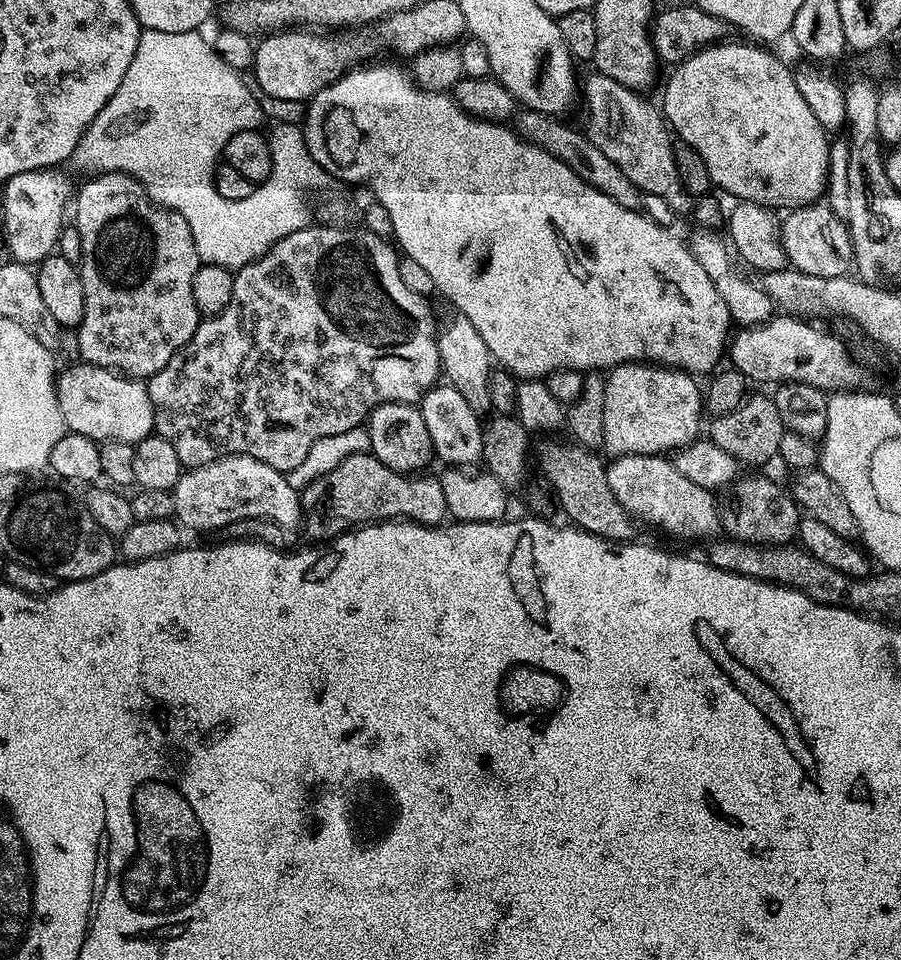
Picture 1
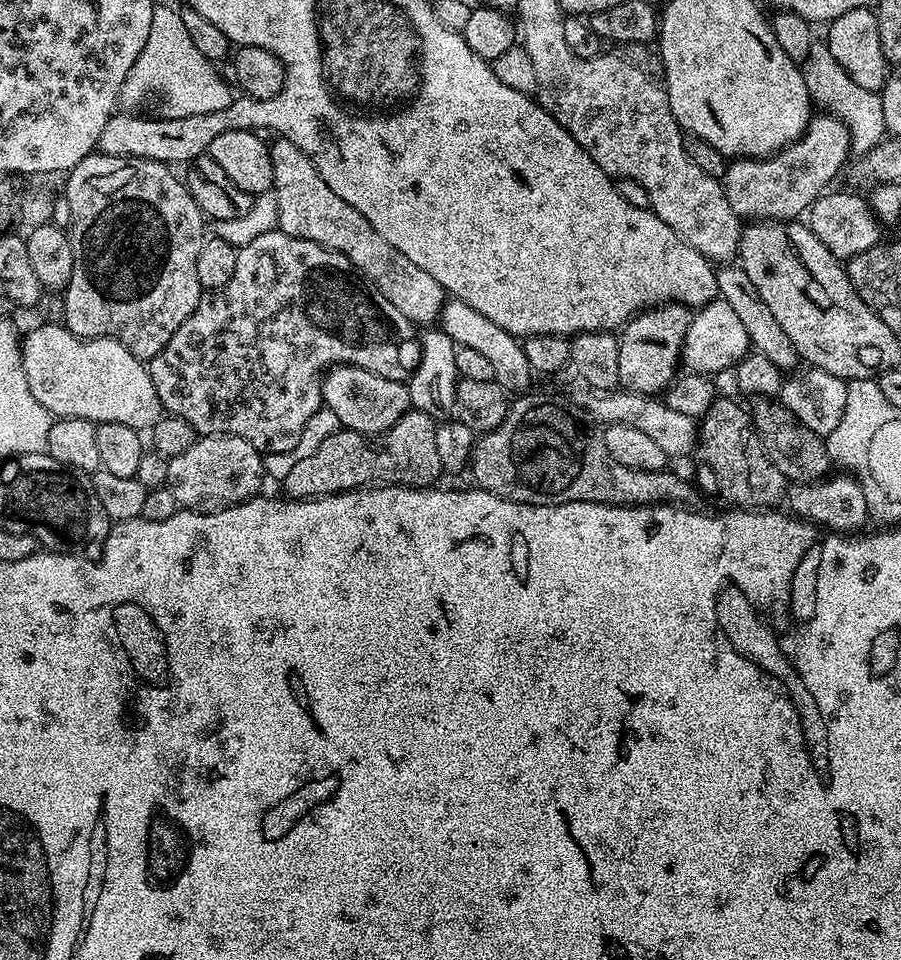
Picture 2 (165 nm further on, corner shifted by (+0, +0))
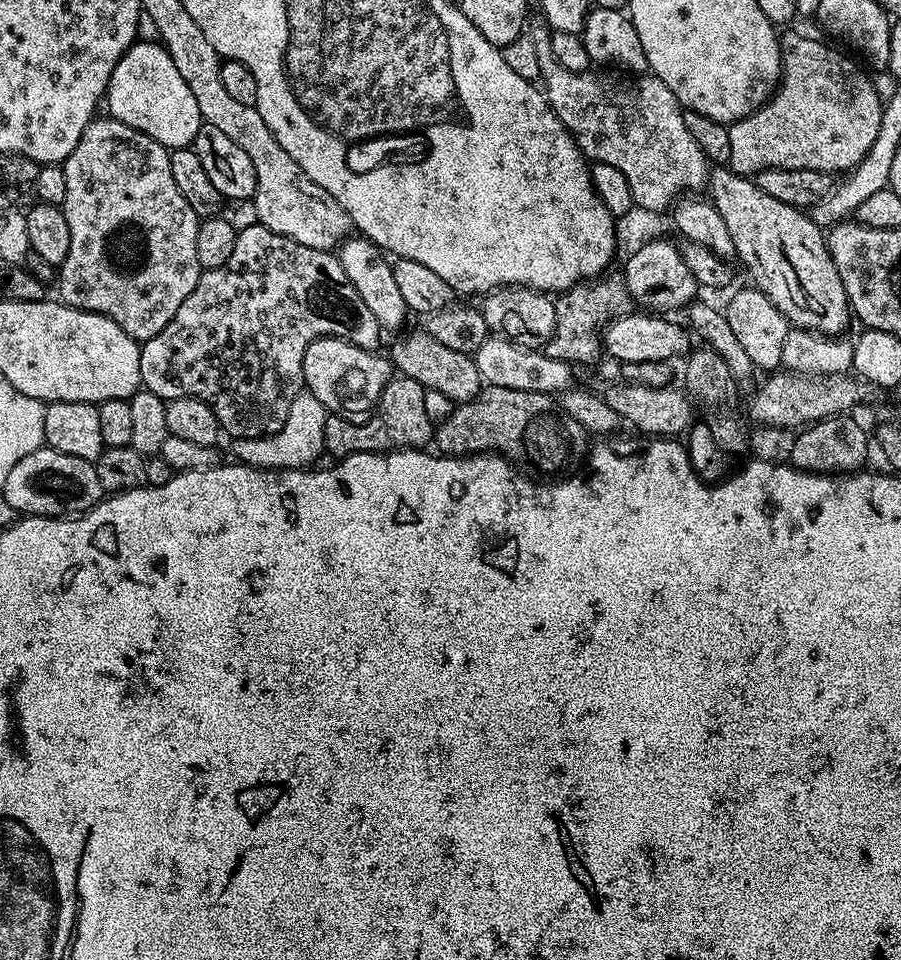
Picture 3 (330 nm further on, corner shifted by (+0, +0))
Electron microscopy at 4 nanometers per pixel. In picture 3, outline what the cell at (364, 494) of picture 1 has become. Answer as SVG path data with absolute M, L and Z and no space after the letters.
M401 374L393 375L392 379L388 381L388 384L382 390L382 394L380 395L380 400L376 404L375 408L372 409L370 415L367 417L368 420L365 424L356 424L360 422L353 422L351 419L345 418L340 414L332 414L329 415L328 421L326 422L326 430L324 431L324 451L327 455L332 458L343 458L349 456L350 454L354 454L355 452L390 452L393 450L399 450L402 448L418 448L423 449L425 446L431 445L433 443L433 431L434 431L434 421L431 420L430 417L426 414L426 398L424 397L425 389L418 382L414 380L412 377L403 376Z

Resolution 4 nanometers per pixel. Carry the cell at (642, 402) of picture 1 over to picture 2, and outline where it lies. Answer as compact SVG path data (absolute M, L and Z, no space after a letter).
M658 304L633 316L618 336L619 387L650 397L663 393L678 375L682 364L680 351L692 317L693 313L682 304Z

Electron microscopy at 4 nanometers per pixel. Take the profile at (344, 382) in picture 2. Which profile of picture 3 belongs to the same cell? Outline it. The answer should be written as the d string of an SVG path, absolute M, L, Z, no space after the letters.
M320 336L304 355L304 388L322 402L329 413L356 418L359 412L371 413L380 400L382 390L394 375L392 361L387 355L370 348L359 348L339 336Z

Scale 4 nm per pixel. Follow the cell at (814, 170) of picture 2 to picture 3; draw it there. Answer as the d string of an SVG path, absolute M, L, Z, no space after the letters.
M788 30L779 37L780 82L768 101L746 118L728 125L730 134L730 158L727 167L740 176L755 177L767 168L793 168L818 170L844 174L856 167L866 155L874 138L878 138L878 126L882 122L882 101L875 92L869 73L864 73L851 55L843 56L839 47L823 44L812 34Z

